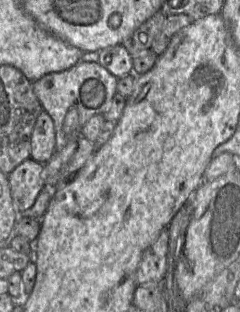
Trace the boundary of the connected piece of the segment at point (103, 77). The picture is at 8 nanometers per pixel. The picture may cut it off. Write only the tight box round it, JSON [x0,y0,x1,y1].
[32,61,118,151]

